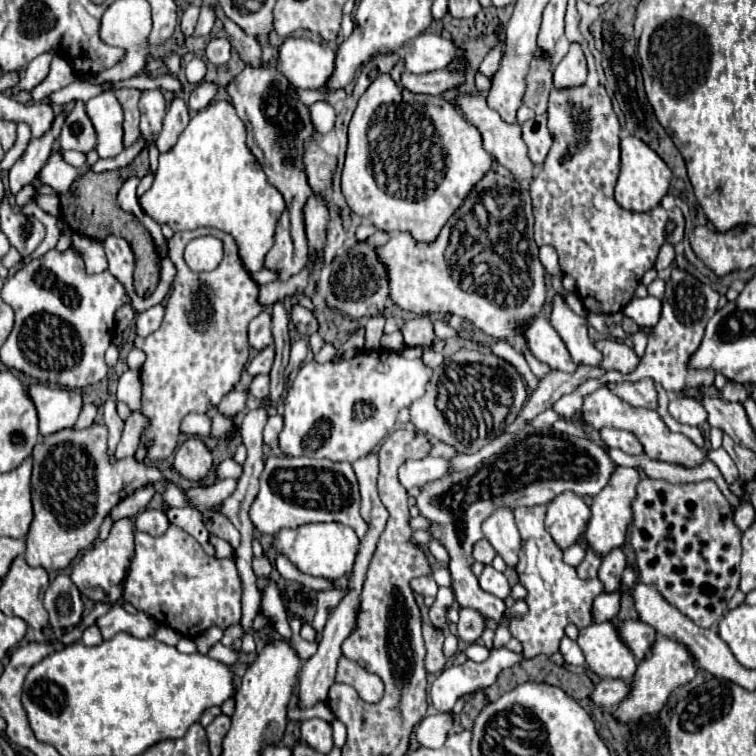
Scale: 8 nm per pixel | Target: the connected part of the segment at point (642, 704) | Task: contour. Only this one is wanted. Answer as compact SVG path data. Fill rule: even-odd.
M657 635L657 643L653 645L649 659L641 661L637 667L637 673L631 683L629 699L625 699L623 703L617 705L615 715L623 723L635 723L643 713L657 713L663 707L663 703L667 701L669 693L673 689L677 689L679 685L693 681L695 675L697 675L697 667L695 667L695 657L691 655L691 651L673 637Z

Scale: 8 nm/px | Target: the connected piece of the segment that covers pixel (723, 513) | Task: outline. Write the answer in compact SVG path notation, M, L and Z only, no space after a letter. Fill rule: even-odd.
M643 479L637 485L637 497L631 503L631 549L639 571L639 581L655 585L657 591L687 615L699 627L713 627L723 619L725 605L739 589L739 561L741 561L741 533L733 523L733 509L721 495L713 481L701 483L665 483L659 479Z

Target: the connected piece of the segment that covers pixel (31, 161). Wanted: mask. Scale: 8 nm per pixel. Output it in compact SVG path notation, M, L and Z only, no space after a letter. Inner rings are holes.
M65 113L57 115L57 119L53 121L53 131L49 131L49 135L43 135L41 139L31 139L27 151L9 169L9 189L13 195L17 195L25 183L31 183L45 165L45 159L49 159L49 151L53 151L53 143L61 131L63 119Z

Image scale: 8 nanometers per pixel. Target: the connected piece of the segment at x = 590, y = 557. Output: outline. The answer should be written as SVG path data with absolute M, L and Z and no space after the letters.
M583 537L579 539L579 545L585 547L585 557L583 557L583 561L577 565L577 573L581 575L581 579L597 577L597 569L599 569L599 565L601 565L601 555L595 553L595 551L587 545L587 541L585 541Z

